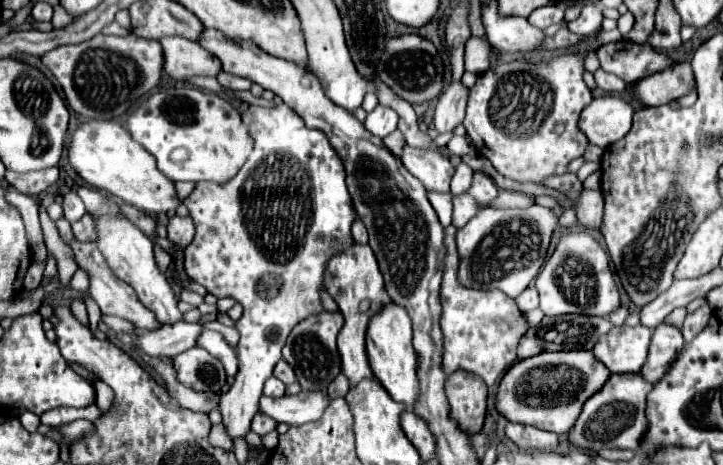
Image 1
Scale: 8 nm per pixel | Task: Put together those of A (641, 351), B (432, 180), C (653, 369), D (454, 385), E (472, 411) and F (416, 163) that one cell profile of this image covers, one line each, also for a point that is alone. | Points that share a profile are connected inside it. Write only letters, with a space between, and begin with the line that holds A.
A
B F
C
D E

